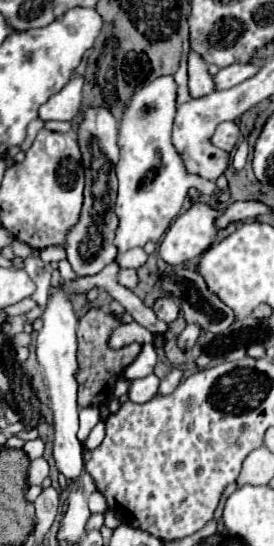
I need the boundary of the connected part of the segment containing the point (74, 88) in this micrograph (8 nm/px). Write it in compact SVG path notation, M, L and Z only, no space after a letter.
M83 77L71 79L61 93L53 95L47 103L41 105L39 109L39 119L55 119L55 121L71 121L81 107L81 87L83 87Z

